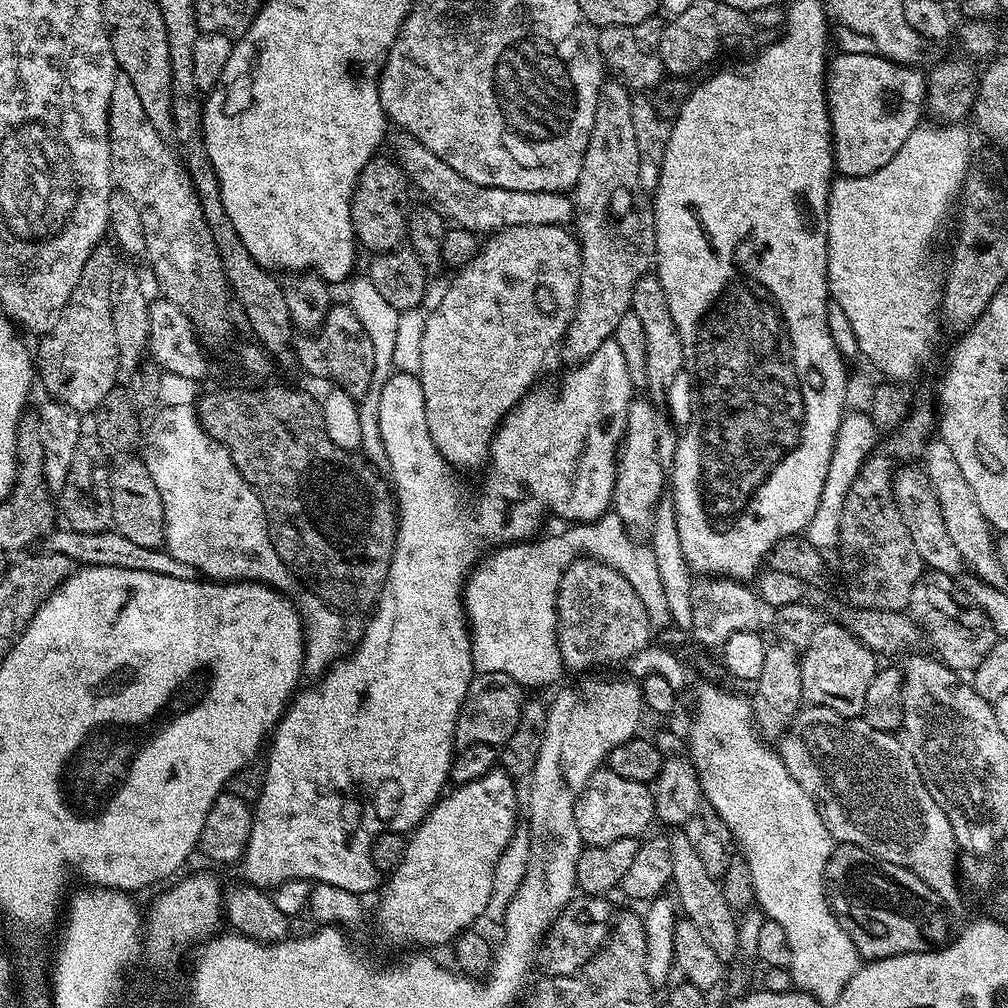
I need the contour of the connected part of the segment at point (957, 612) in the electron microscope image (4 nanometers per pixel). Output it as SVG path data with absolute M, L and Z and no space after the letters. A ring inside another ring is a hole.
M927 569L922 572L910 594L908 612L921 633L934 648L937 659L957 674L974 672L982 659L997 642L997 634L981 611L975 611L974 618L963 618L964 614L953 596L955 579L941 571Z

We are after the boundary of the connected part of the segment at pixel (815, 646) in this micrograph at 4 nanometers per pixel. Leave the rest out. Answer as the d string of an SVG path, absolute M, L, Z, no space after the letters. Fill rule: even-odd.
M817 623L810 646L799 657L803 699L809 705L829 708L839 716L863 717L866 706L866 690L878 671L877 653L871 652L843 623Z

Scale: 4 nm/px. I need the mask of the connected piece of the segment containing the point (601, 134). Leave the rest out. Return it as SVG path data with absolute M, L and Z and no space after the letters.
M609 79L601 88L594 130L582 158L582 174L570 196L575 204L574 235L580 242L580 289L562 349L572 362L588 359L602 342L615 337L618 321L631 309L636 283L653 267L656 259L656 210L650 193L639 182L638 145L631 114L633 101L633 93L619 79Z

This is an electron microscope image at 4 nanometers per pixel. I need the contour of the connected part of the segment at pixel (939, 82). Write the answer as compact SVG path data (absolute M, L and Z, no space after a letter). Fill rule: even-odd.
M967 21L960 32L960 50L962 55L952 56L938 63L927 73L927 98L925 111L928 118L939 124L957 124L966 120L973 111L979 88L978 67L974 60L989 59L995 55L998 40L987 21Z

